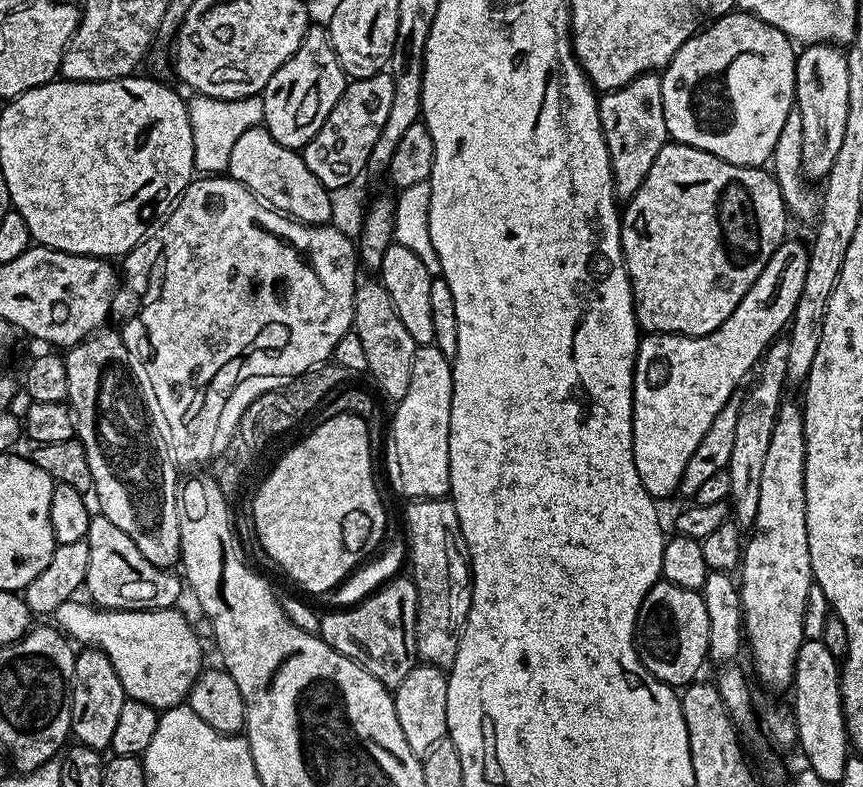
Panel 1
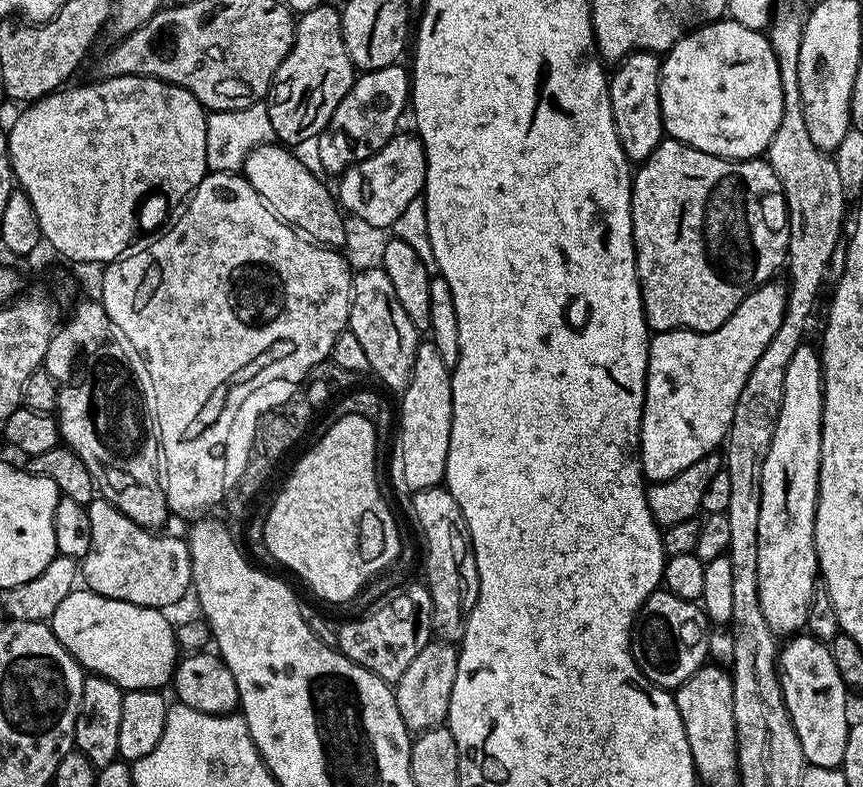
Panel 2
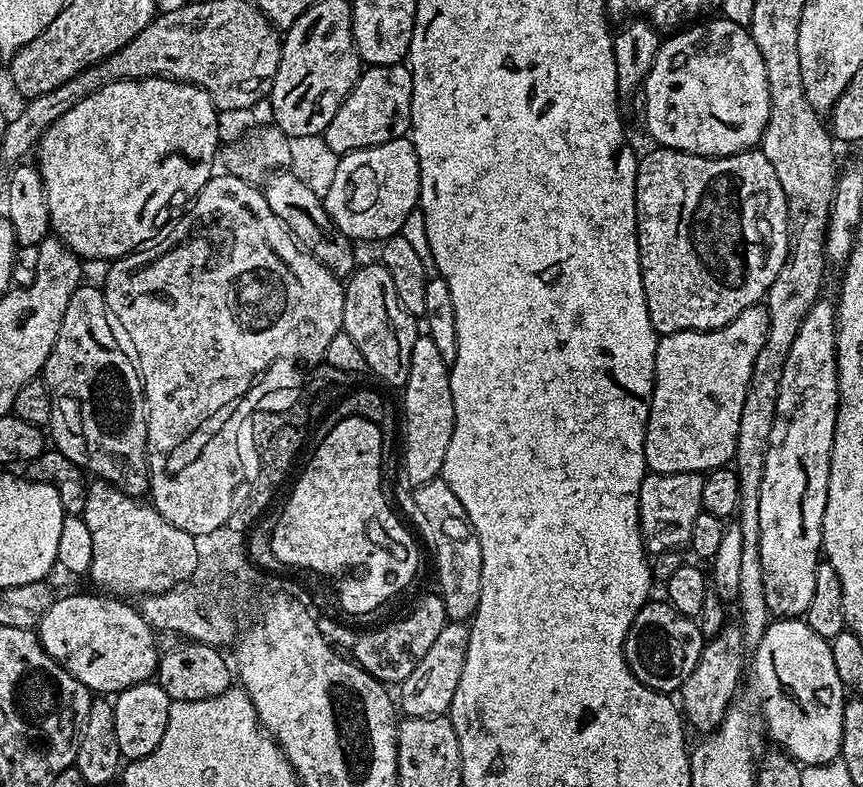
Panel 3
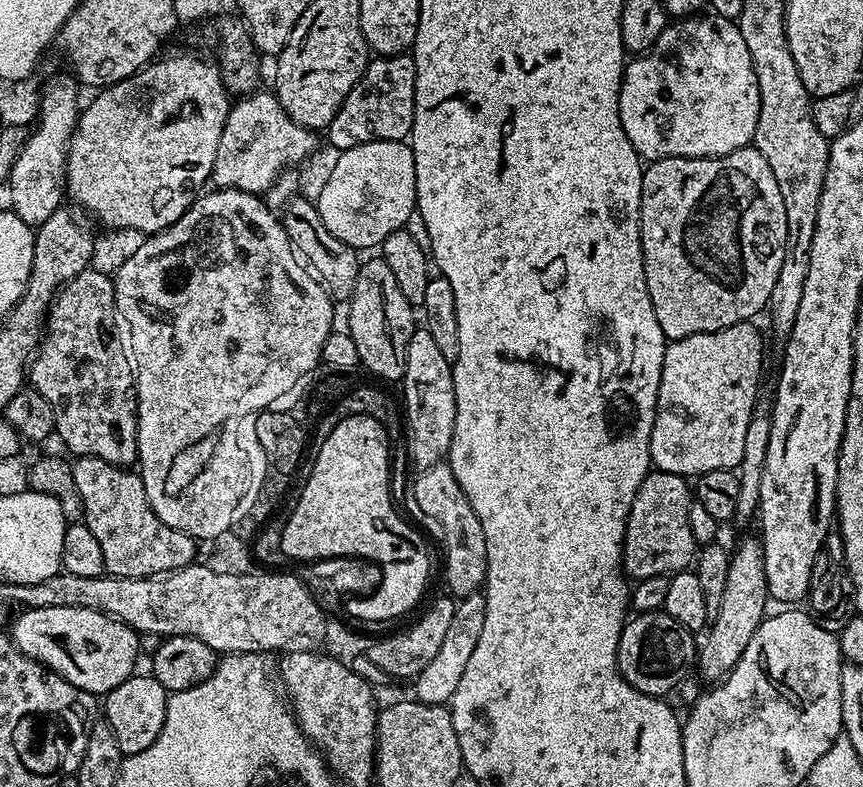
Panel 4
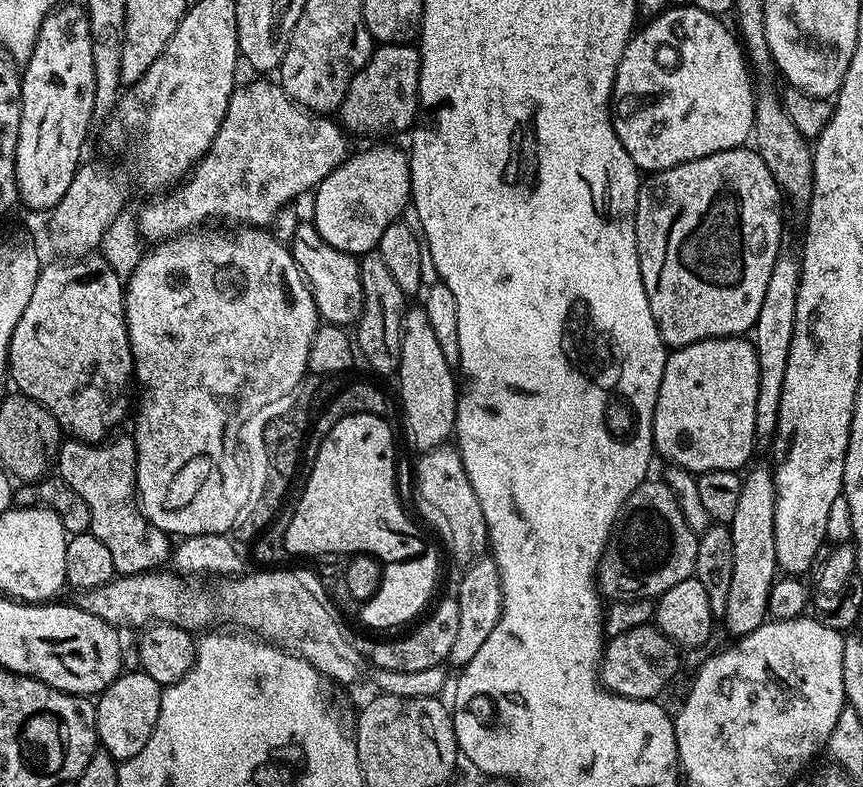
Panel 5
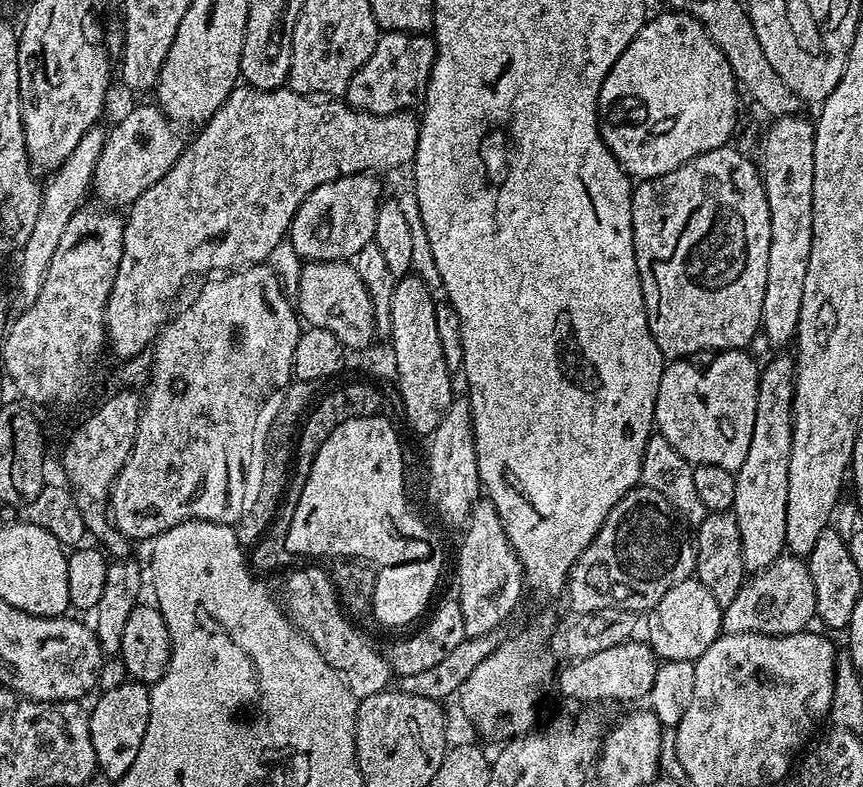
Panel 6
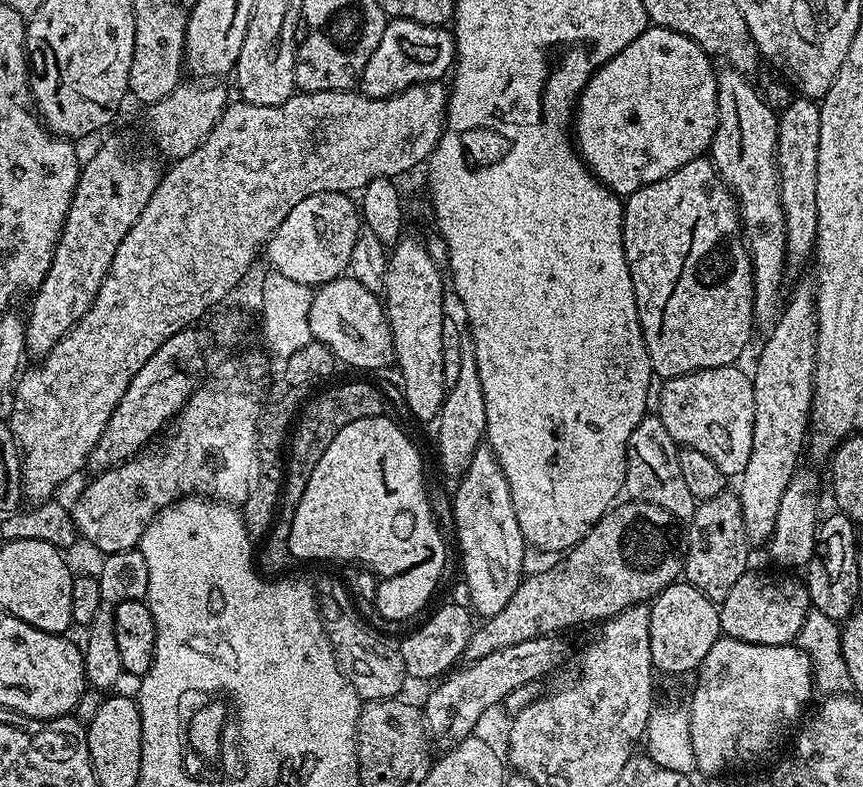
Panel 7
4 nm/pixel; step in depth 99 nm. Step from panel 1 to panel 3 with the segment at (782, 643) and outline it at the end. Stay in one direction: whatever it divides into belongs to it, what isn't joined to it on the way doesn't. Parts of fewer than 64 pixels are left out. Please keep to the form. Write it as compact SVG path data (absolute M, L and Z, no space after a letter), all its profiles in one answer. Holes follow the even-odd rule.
M821 298L810 306L810 314L802 321L798 335L794 337L794 346L786 357L786 366L782 370L782 382L778 386L778 406L774 418L774 430L770 430L770 446L762 474L762 490L758 502L758 530L760 531L760 549L762 550L762 586L766 586L766 606L769 613L776 618L800 618L807 613L810 598L814 598L814 570L822 562L822 514L826 514L826 494L830 482L830 450L834 442L836 425L836 407L840 401L838 394L838 370L836 369L836 306L830 299Z

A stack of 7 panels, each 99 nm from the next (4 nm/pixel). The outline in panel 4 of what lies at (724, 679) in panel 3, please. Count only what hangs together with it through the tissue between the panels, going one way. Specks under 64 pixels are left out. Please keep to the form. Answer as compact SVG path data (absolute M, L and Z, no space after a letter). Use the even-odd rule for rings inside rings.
M759 535L744 536L736 544L730 554L730 570L726 570L726 590L722 590L722 603L718 609L718 618L710 622L708 637L698 648L698 672L704 680L719 682L742 658L746 646L750 646L750 638L758 630L758 626L766 618L769 611L770 597L766 570L764 569L764 546Z

